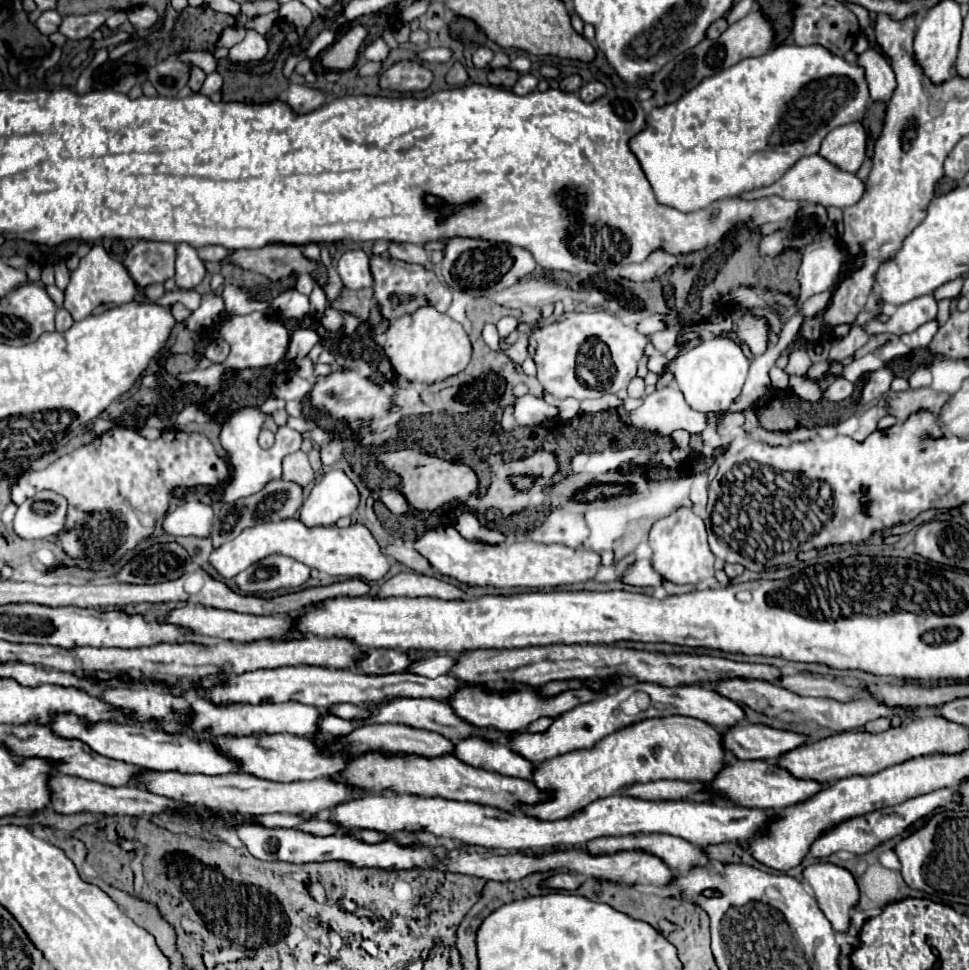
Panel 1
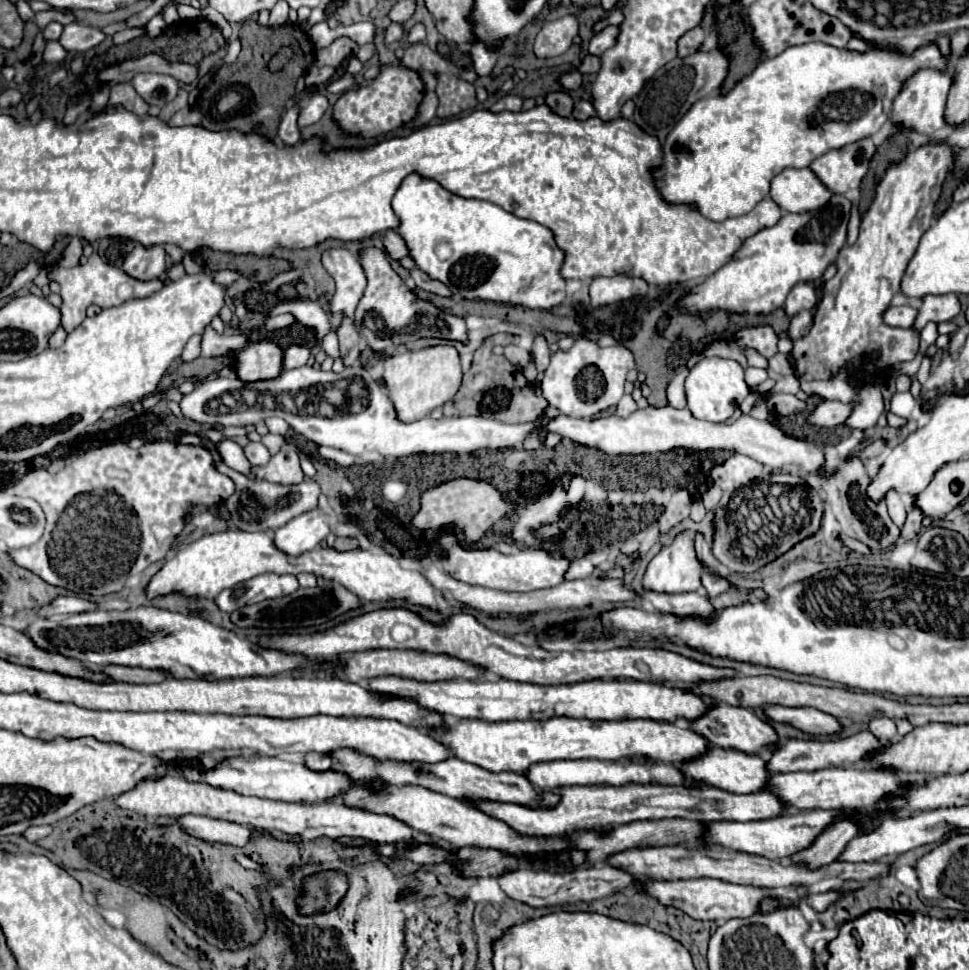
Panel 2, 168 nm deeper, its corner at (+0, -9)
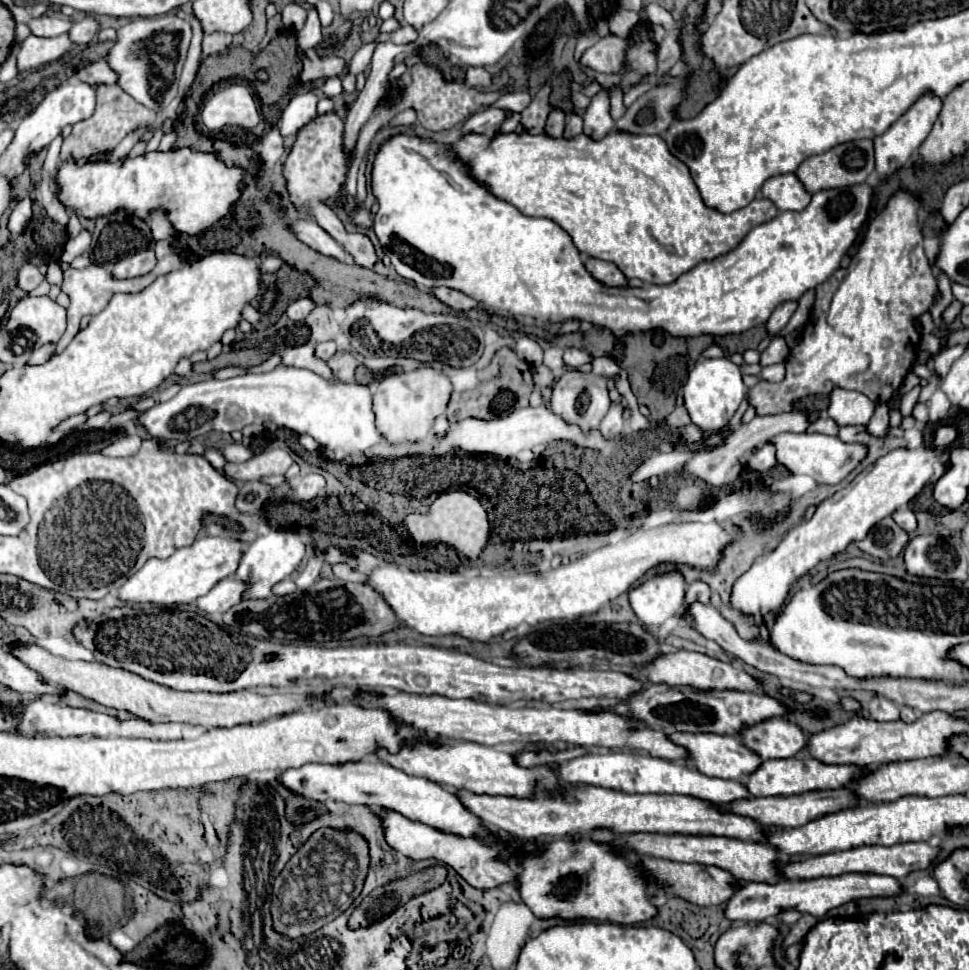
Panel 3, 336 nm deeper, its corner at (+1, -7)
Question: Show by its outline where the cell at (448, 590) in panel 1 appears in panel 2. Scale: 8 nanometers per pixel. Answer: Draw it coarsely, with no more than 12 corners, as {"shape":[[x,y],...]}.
{"shape":[[407,609],[263,645],[313,659],[443,653],[503,679],[689,687],[737,675],[665,649],[555,653],[469,613],[435,627]]}

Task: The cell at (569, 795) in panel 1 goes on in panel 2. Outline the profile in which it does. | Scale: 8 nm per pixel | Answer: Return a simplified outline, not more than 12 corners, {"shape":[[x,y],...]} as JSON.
{"shape":[[711,747],[679,767],[731,793],[767,789],[767,757]]}

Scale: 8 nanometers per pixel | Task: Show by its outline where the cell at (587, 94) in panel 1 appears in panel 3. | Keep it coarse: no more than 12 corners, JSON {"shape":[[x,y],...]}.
{"shape":[[566,115],[564,137],[572,139],[582,133],[584,127],[582,115]]}

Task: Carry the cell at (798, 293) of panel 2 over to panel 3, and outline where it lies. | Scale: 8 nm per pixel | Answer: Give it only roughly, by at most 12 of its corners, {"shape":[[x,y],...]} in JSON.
{"shape":[[798,301],[776,307],[766,323],[774,337],[798,309]]}

